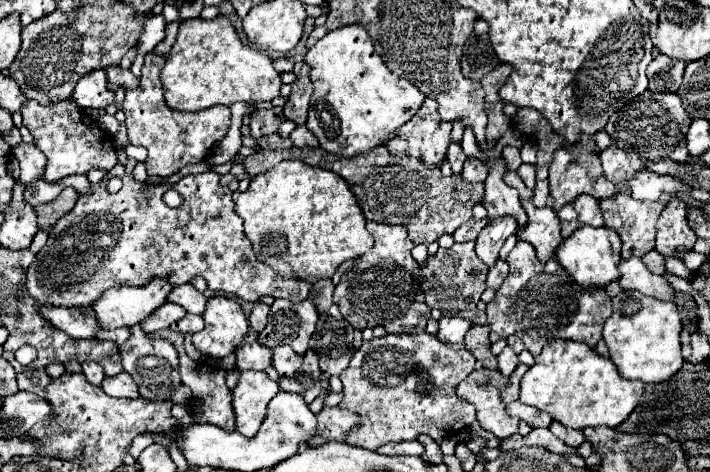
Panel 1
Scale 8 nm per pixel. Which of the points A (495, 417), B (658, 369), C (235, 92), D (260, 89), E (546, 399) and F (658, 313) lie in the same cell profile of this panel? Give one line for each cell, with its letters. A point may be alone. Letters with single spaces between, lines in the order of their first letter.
A
B F
C D
E

